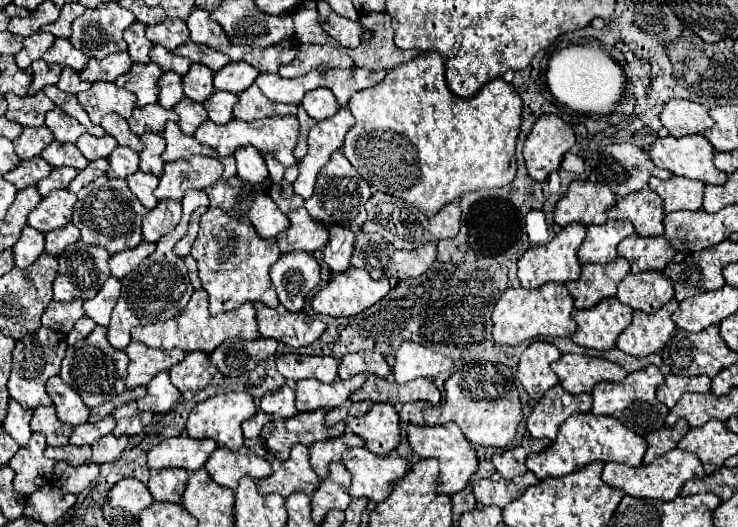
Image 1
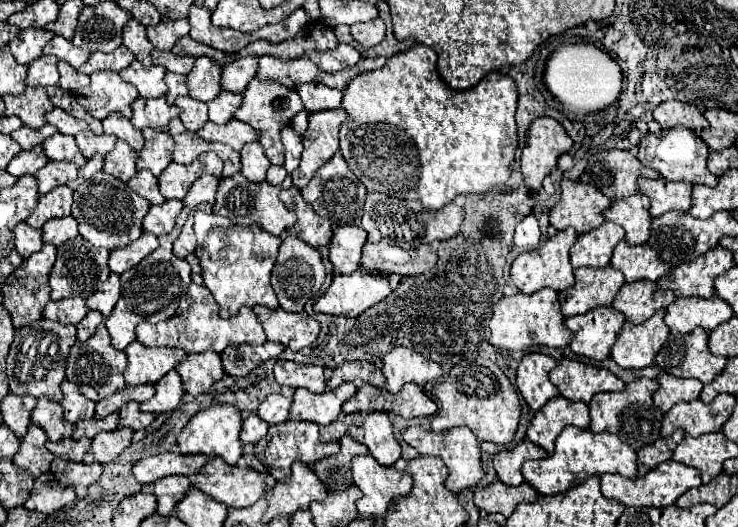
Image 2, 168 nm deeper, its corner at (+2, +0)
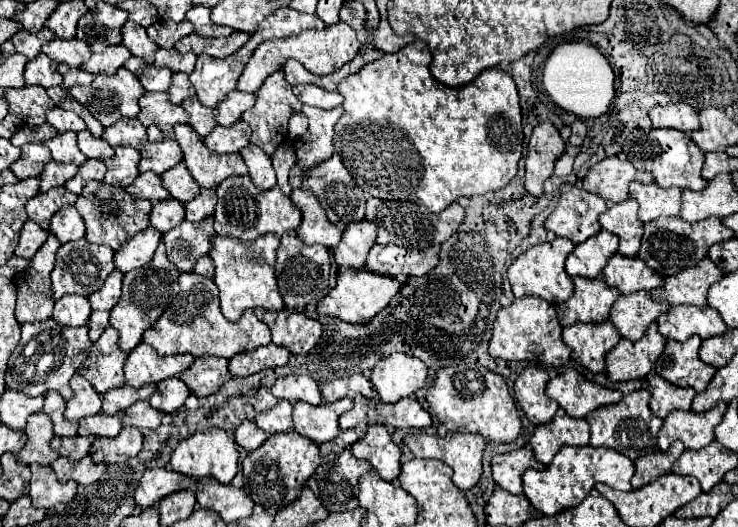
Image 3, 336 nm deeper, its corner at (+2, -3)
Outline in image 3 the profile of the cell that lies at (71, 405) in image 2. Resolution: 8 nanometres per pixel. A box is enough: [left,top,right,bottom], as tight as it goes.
[66,375,102,421]

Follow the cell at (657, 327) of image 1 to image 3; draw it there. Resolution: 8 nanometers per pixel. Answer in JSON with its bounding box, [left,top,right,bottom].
[606,323,666,383]

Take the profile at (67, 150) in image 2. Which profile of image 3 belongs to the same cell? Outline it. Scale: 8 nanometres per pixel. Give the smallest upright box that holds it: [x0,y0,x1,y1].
[46,131,86,165]

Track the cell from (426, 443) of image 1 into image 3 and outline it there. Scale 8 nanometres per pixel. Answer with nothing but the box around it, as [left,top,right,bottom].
[404,433,486,491]

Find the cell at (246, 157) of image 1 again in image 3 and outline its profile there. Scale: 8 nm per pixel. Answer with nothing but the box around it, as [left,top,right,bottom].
[240,143,276,189]

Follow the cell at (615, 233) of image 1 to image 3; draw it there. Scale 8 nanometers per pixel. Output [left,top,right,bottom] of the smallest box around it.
[566,229,618,279]

